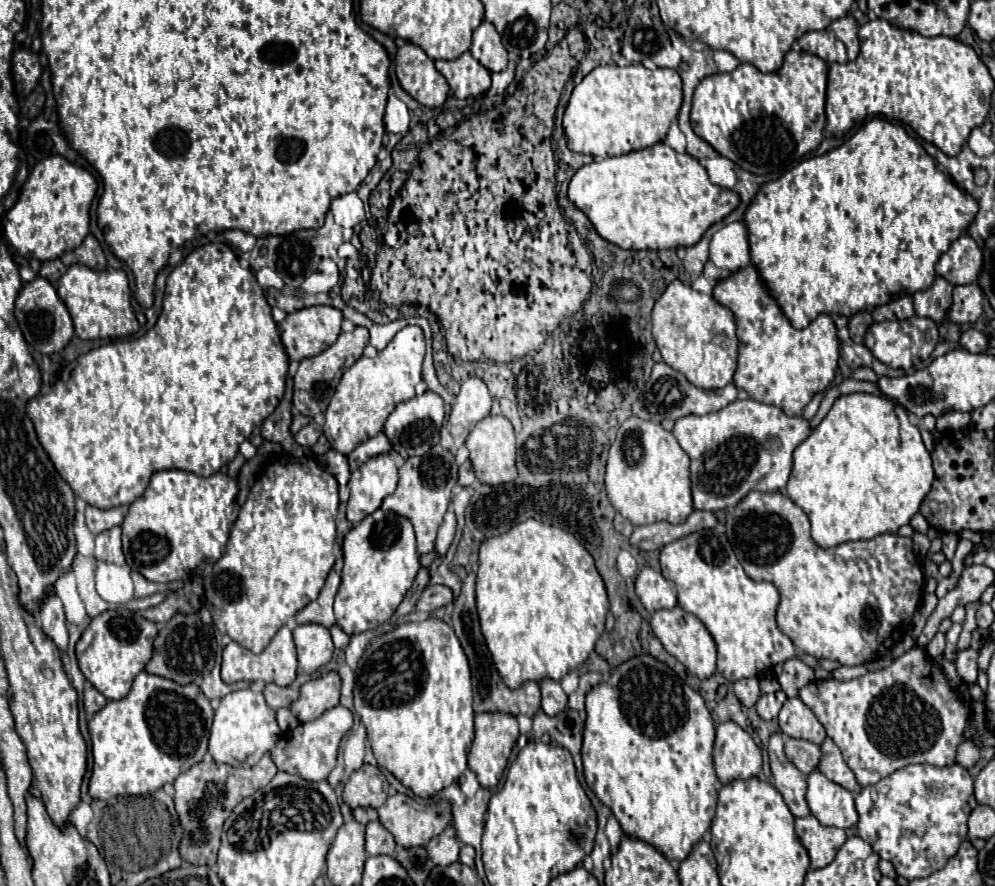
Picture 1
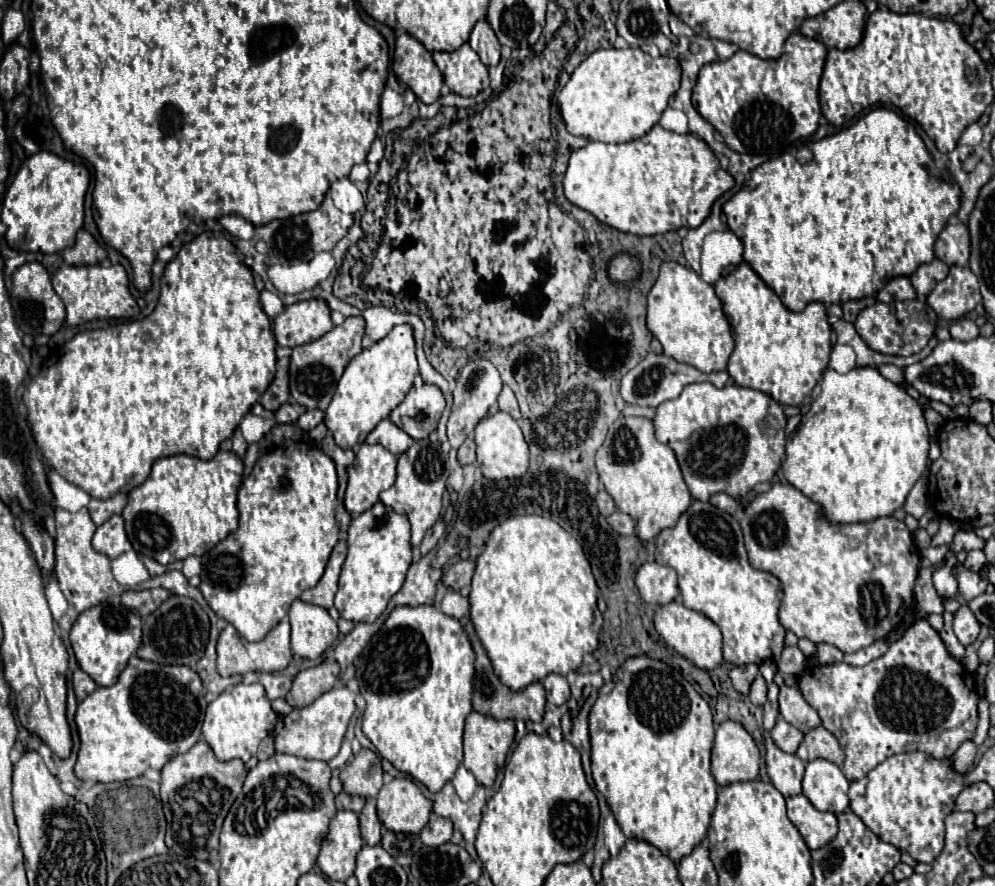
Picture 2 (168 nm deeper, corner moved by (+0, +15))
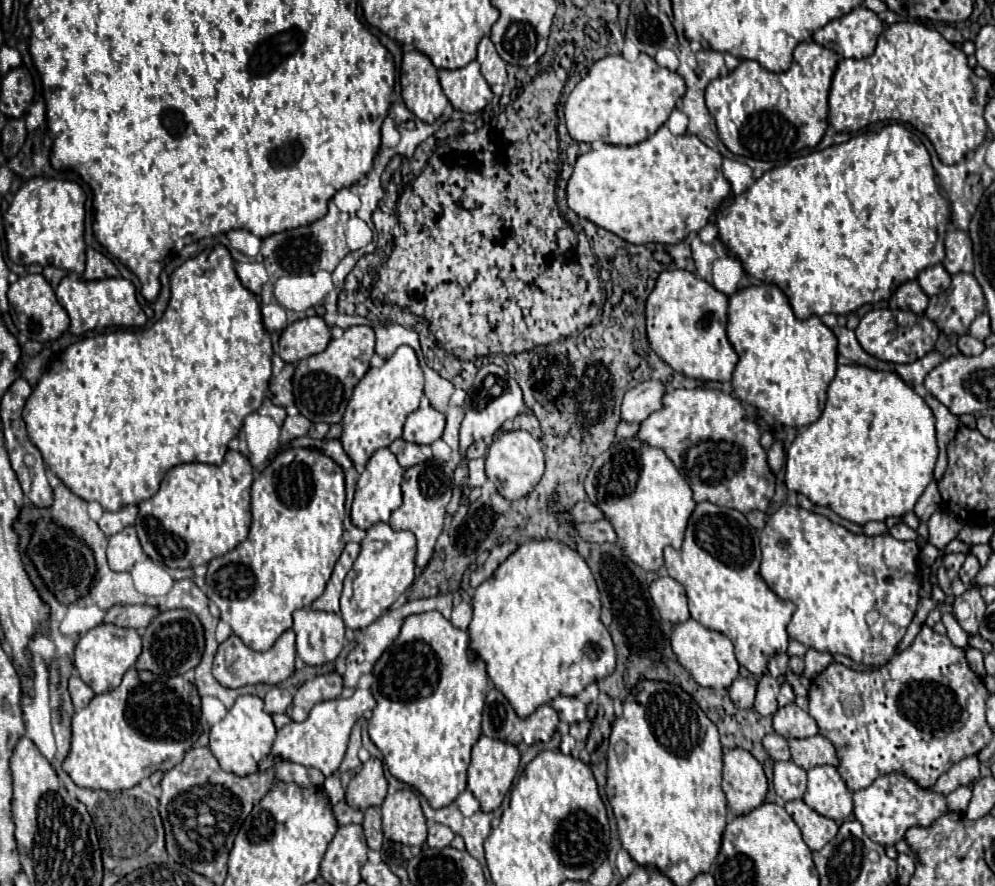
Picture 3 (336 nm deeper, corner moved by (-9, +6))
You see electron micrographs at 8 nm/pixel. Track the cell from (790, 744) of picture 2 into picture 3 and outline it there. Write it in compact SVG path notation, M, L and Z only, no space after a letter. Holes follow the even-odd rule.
M769 734L763 738L763 746L773 760L791 760L791 750L789 750L789 744L783 736Z

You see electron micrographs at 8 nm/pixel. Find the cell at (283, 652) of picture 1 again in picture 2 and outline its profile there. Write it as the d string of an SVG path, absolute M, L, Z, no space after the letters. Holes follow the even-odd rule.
M282 619L262 641L256 641L256 643L250 643L250 641L244 641L238 631L228 625L220 637L218 637L218 643L216 643L216 667L218 667L218 673L222 677L230 677L230 675L244 675L248 671L282 671L288 667L292 659L292 651L290 651L290 623L288 619Z

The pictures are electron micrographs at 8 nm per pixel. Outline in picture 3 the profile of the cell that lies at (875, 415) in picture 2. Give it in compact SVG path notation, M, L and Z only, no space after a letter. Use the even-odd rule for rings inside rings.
M857 364L837 366L837 376L827 390L823 414L817 422L801 428L787 450L785 484L789 490L805 494L811 502L831 508L849 522L883 522L891 516L903 516L915 508L919 496L933 480L935 462L935 418L919 394L915 394L893 372L877 372Z

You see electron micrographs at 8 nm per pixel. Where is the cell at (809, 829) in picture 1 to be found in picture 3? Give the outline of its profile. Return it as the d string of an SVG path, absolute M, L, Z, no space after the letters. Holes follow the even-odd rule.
M803 800L787 802L785 810L791 814L795 824L801 828L803 840L811 850L821 850L827 842L831 842L837 836L837 830L839 830L837 822L817 814Z

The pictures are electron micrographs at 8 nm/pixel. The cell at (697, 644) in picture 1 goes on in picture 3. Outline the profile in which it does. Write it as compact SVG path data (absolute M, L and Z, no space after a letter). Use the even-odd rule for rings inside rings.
M693 618L673 626L671 648L677 654L677 660L681 662L681 666L687 668L691 672L691 676L695 678L695 682L701 686L729 688L731 682L739 676L739 664L737 664L731 640L721 632L715 632L715 630L701 626Z

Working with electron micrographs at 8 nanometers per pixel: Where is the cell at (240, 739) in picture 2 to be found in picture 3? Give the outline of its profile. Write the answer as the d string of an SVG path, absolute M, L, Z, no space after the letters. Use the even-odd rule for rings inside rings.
M247 694L247 696L239 696L235 700L235 704L229 708L227 716L221 718L211 728L209 748L215 754L215 758L219 760L219 766L223 770L233 772L237 776L249 776L249 774L257 772L259 760L263 760L265 756L271 754L275 734L277 734L277 728L275 728L273 716L265 712L263 700L259 696Z

